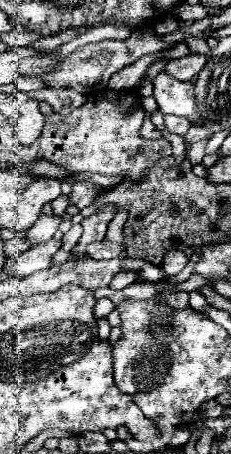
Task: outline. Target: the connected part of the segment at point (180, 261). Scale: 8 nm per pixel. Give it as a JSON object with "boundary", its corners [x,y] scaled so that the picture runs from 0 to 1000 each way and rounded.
{"boundary":[[[732,548],[723,557],[714,557],[714,566],[706,566],[706,579],[697,579],[697,588],[714,593],[714,601],[740,610],[740,606],[766,606],[801,584],[810,584],[810,562],[792,557],[792,553],[775,553],[775,548]]]}

